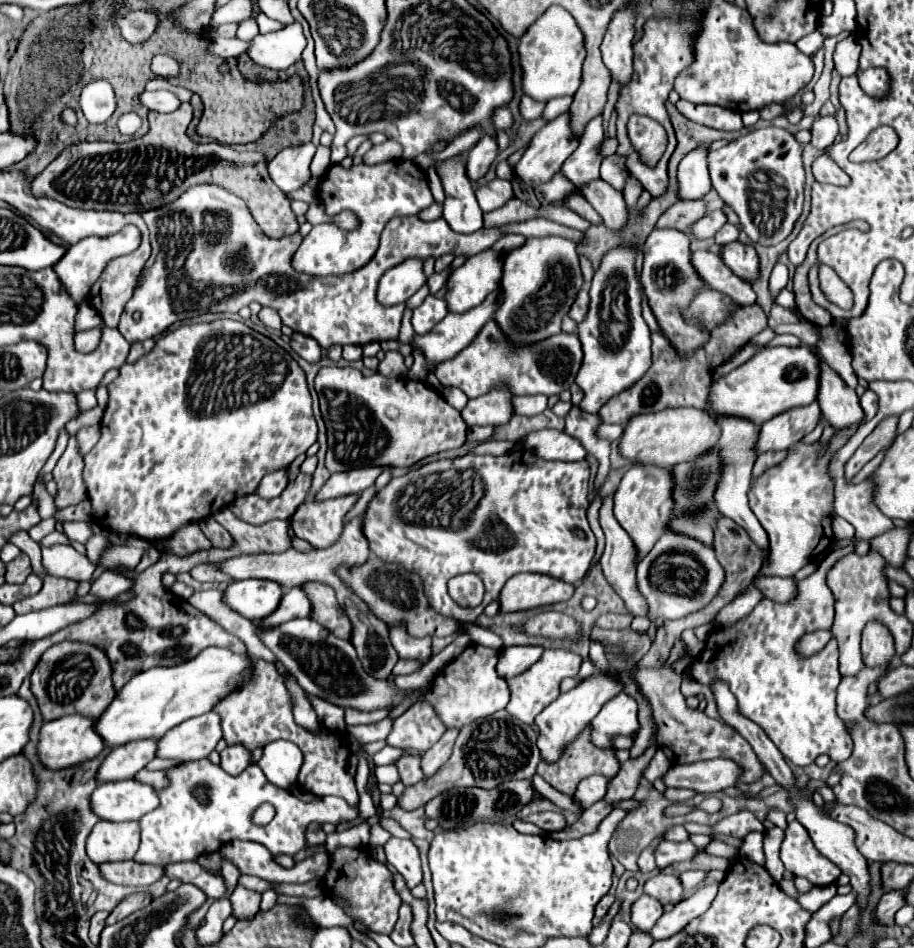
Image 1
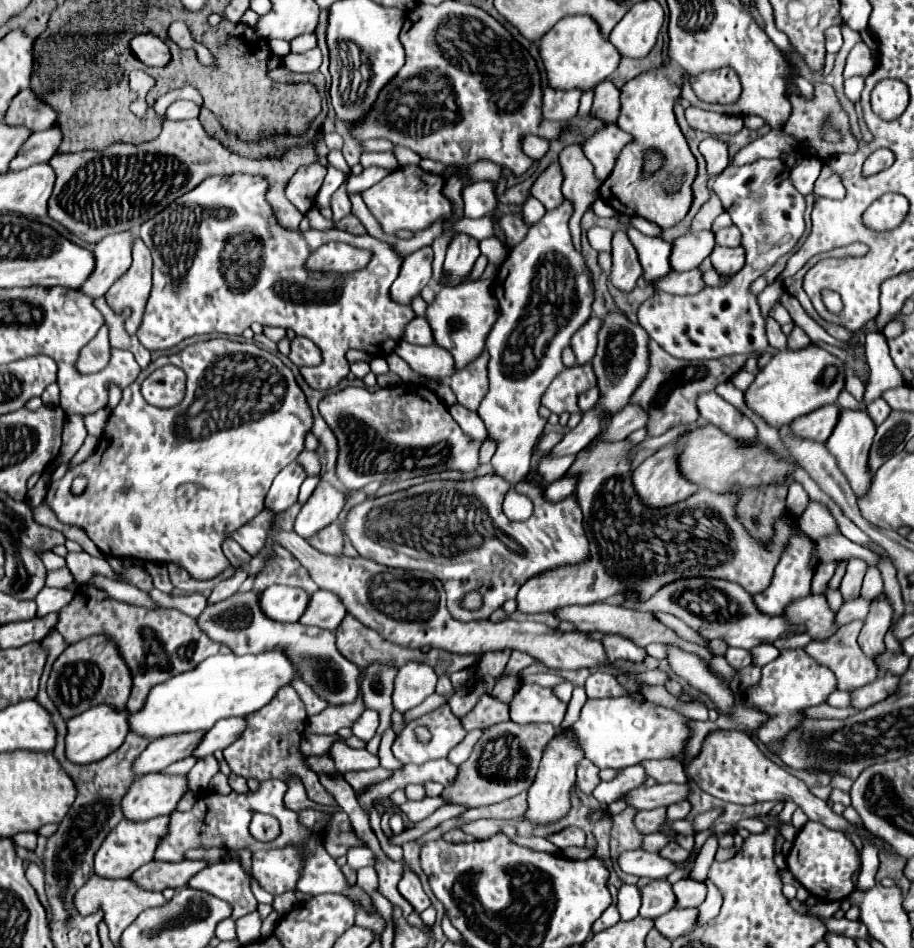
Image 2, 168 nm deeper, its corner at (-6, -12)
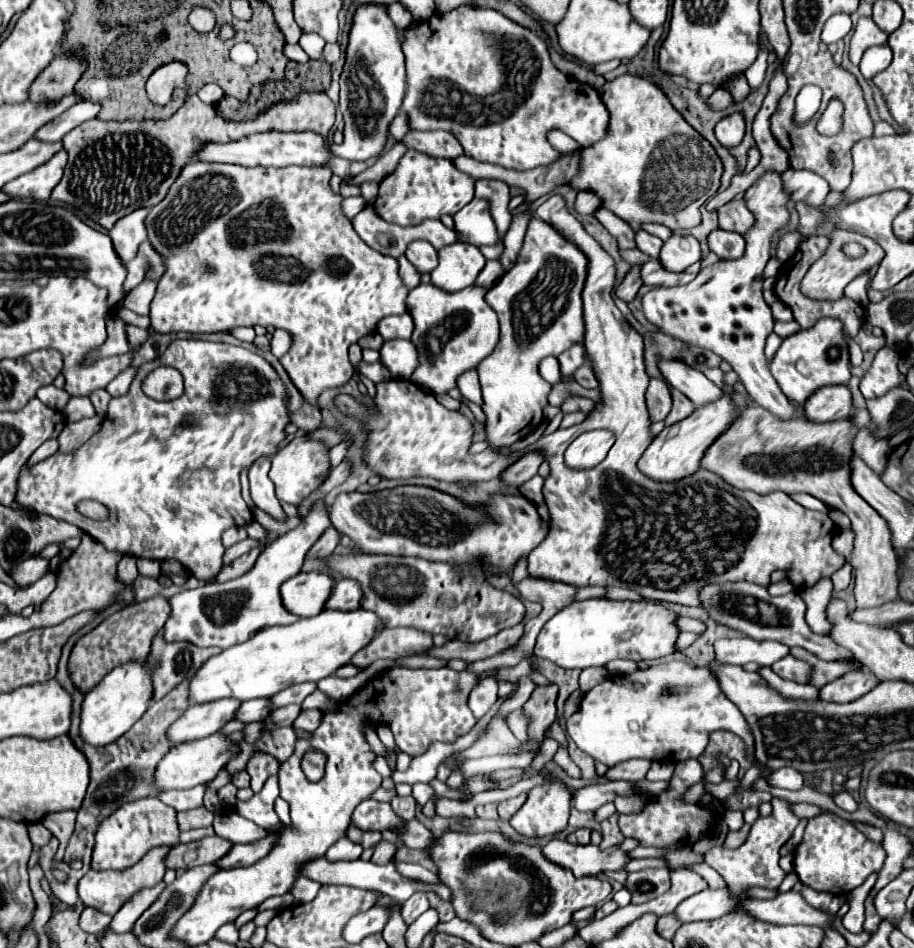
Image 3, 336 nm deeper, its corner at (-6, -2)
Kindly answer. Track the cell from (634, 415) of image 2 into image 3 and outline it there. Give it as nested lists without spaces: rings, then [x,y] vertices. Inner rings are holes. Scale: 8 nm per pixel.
[[[650,378],[648,390],[646,390],[646,404],[648,404],[652,422],[660,422],[668,416],[668,412],[672,408],[672,394],[664,380]]]

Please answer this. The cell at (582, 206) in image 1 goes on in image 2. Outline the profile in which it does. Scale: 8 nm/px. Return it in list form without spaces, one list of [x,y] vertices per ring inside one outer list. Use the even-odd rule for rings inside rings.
[[[592,228],[588,232],[588,240],[590,240],[590,246],[596,250],[596,252],[610,252],[610,240],[612,240],[612,232],[608,228]]]

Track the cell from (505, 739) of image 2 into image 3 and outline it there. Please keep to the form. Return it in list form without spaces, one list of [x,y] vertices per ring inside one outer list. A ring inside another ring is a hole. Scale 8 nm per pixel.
[[[556,684],[538,686],[530,700],[524,704],[524,712],[532,718],[532,722],[528,728],[528,742],[520,752],[536,750],[544,740],[544,732],[556,720],[556,696],[558,696]]]

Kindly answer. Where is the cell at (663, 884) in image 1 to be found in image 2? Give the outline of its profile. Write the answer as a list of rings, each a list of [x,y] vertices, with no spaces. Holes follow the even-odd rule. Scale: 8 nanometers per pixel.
[[[652,880],[648,886],[640,888],[642,892],[642,908],[640,916],[658,918],[676,906],[676,896],[672,892],[672,884],[668,880]]]

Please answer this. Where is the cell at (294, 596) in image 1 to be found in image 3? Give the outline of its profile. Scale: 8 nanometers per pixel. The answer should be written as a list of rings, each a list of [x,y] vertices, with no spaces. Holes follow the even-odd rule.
[[[340,580],[334,588],[334,594],[326,602],[326,608],[332,610],[356,610],[360,608],[362,588],[354,580]]]

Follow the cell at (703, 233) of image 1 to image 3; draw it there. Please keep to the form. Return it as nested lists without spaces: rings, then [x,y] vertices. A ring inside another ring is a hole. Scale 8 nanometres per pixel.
[[[674,234],[670,240],[664,242],[660,252],[660,262],[668,272],[684,272],[690,264],[700,260],[702,260],[702,252],[694,236]]]

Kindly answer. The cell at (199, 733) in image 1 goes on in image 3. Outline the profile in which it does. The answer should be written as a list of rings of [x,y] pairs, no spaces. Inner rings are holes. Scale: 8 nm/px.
[[[246,700],[242,702],[236,718],[242,722],[262,722],[270,710],[270,700]]]

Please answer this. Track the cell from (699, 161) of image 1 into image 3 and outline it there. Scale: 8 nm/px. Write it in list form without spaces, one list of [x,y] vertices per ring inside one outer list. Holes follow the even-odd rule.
[[[734,112],[726,118],[722,118],[716,124],[716,138],[726,146],[726,148],[734,148],[742,142],[744,138],[744,130],[746,130],[746,122],[744,122],[744,114],[742,112]]]

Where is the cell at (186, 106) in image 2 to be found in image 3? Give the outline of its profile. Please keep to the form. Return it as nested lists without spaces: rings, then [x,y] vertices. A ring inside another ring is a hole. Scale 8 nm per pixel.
[[[206,84],[206,86],[198,92],[198,96],[200,96],[206,104],[214,104],[214,102],[218,102],[218,100],[224,98],[224,92],[222,92],[222,86],[218,86],[218,84]]]

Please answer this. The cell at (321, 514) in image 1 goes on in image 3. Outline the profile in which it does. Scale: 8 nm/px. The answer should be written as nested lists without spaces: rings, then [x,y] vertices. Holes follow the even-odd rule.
[[[330,526],[320,538],[318,542],[310,548],[308,552],[308,558],[326,558],[332,554],[332,550],[340,544],[340,534]]]

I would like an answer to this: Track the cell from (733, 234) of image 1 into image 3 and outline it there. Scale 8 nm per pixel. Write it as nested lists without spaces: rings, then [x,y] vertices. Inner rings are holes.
[[[734,198],[732,202],[724,204],[718,210],[718,218],[720,218],[720,228],[740,234],[744,234],[754,226],[754,214],[746,208],[746,202],[742,198]]]

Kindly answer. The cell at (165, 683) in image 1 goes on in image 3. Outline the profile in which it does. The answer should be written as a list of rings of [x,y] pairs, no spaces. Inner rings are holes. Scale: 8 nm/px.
[[[358,608],[358,610],[324,610],[322,614],[314,618],[300,618],[294,624],[288,626],[270,626],[260,632],[256,632],[250,640],[236,644],[232,648],[222,650],[218,656],[212,656],[192,678],[190,684],[190,704],[204,704],[220,698],[238,698],[238,700],[254,700],[254,698],[270,698],[278,694],[282,688],[288,688],[292,684],[300,682],[318,682],[330,674],[334,674],[340,666],[346,666],[350,658],[370,644],[374,636],[382,630],[382,622],[378,616],[370,610]]]

